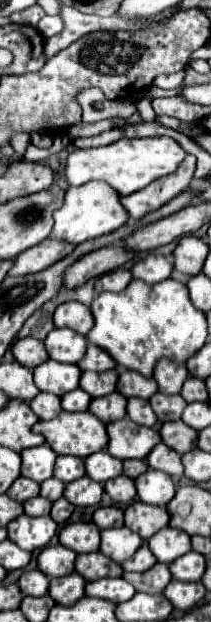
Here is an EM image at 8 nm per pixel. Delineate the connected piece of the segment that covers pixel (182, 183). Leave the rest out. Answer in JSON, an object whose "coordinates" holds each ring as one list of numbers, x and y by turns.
{"coordinates":[[187,156,185,162,181,162,181,166,173,174,161,176,159,180,151,182,147,188,123,196,121,202,129,210,131,218,139,220,145,214,167,204,177,194,185,192,193,180,193,172,195,172,195,156]]}

